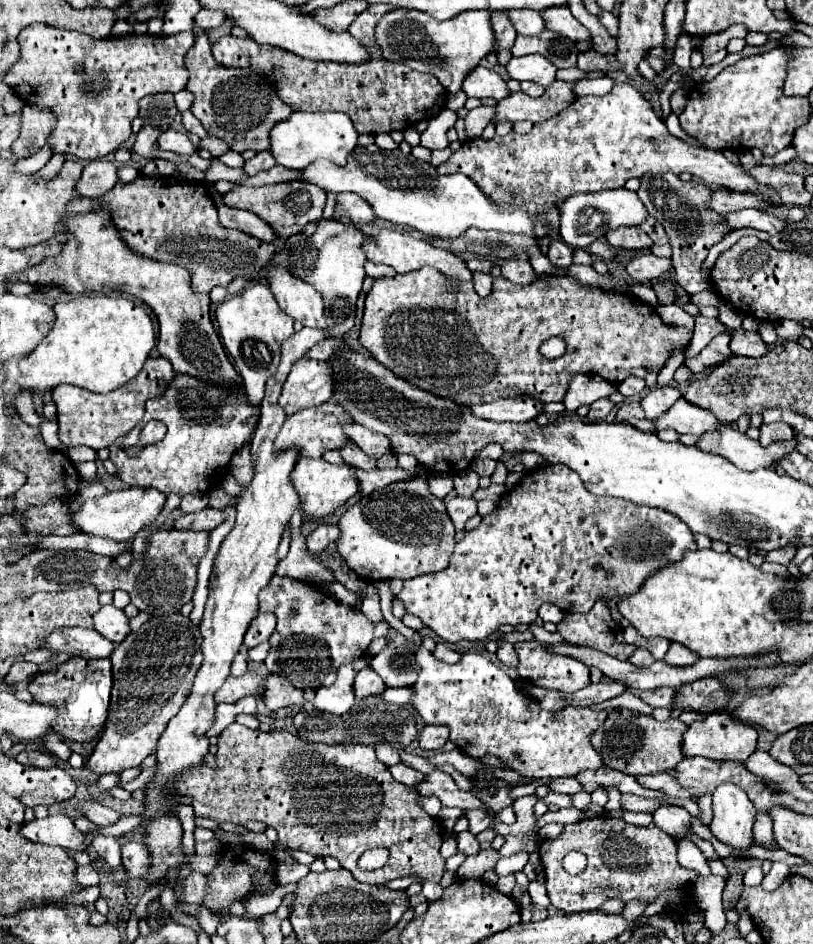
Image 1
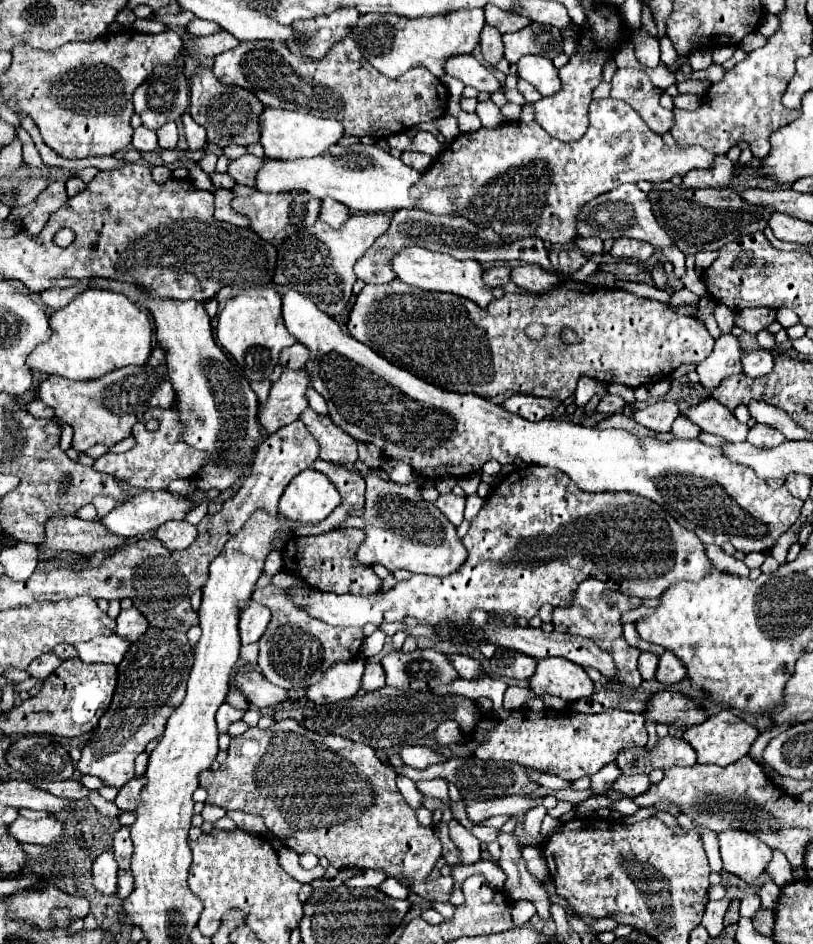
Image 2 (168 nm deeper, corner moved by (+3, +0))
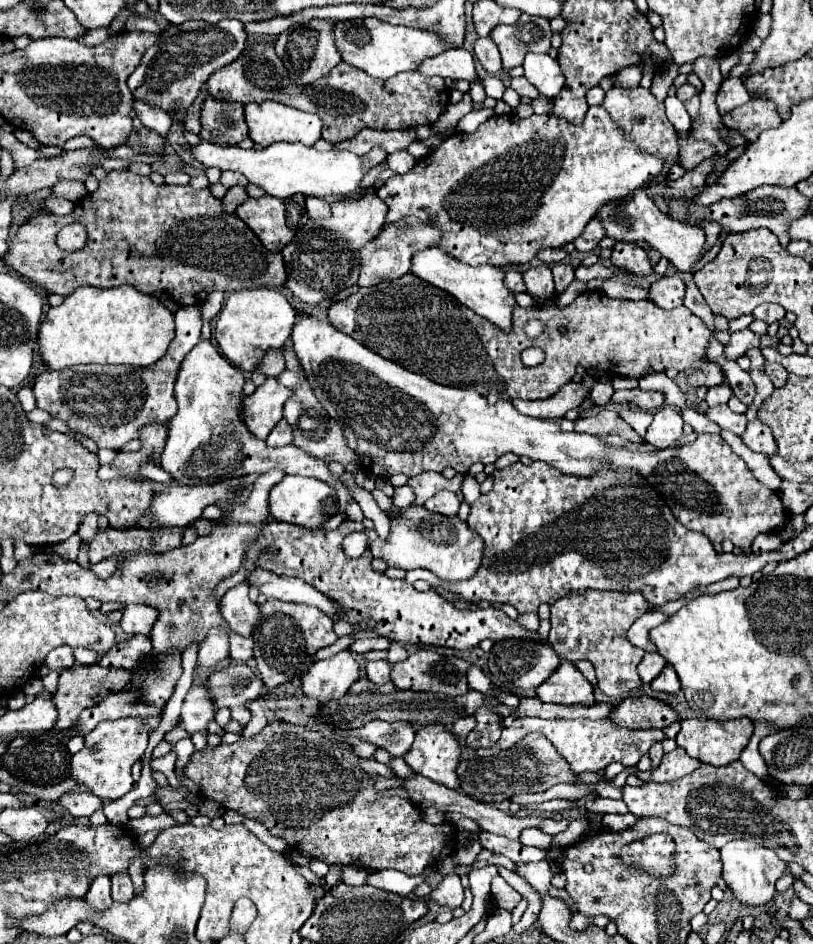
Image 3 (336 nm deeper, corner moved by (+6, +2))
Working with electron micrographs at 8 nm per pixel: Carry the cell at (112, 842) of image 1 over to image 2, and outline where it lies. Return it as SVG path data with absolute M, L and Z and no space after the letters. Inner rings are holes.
M110 851L100 853L92 865L92 883L96 891L100 891L102 895L114 895L116 893L116 873L118 873L118 865L116 865L114 855Z

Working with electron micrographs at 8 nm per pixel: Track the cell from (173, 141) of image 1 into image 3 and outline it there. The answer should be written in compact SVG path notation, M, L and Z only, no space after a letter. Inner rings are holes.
M133 101L133 109L137 111L137 117L141 119L141 123L151 129L151 131L157 131L161 137L167 137L169 129L171 129L171 115L165 113L163 109L157 109L157 107L149 107L141 101Z

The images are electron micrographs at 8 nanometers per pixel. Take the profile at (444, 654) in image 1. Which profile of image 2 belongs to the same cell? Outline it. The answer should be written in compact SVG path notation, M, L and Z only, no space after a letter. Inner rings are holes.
M452 655L450 659L452 659L452 663L454 663L454 667L462 679L478 679L478 675L482 671L480 661L466 657L466 655Z

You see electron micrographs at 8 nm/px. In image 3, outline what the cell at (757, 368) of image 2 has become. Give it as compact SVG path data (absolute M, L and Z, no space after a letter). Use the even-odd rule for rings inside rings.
M769 361L765 363L765 373L769 375L769 379L775 387L783 387L783 383L787 381L787 375L789 375L779 363L769 363Z

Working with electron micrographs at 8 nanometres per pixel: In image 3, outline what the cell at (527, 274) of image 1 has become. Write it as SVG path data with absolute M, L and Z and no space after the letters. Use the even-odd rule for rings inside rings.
M533 265L523 273L523 281L527 285L527 293L539 299L547 299L555 293L555 285L553 285L553 275L551 275L551 267L549 265Z

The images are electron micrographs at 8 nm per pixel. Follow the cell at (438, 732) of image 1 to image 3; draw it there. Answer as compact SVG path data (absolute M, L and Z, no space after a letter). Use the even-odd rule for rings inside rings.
M463 717L463 719L457 719L457 721L453 723L451 733L453 733L455 737L465 737L473 727L475 727L475 719L473 719L473 717Z

